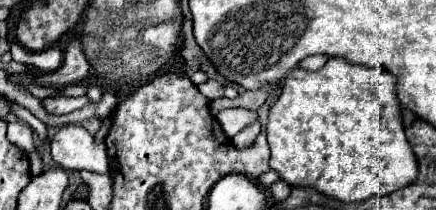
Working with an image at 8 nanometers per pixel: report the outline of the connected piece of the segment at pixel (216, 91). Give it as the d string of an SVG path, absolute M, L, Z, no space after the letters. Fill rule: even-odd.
M206 80L204 84L198 86L198 90L208 98L208 100L216 100L216 98L222 98L224 96L224 88L220 82L216 80Z

